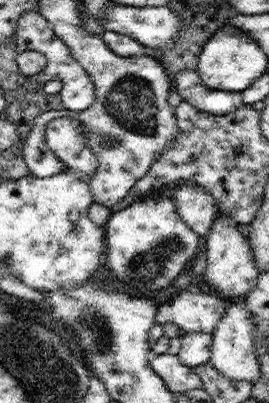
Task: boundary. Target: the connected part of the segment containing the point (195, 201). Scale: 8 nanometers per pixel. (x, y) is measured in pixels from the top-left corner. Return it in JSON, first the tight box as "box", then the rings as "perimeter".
{"box":[171,182,219,238],"perimeter":[[[185,182],[176,186],[171,192],[175,197],[177,212],[181,219],[197,232],[202,238],[209,234],[212,224],[219,213],[219,205],[209,190],[197,185],[187,185]]]}

